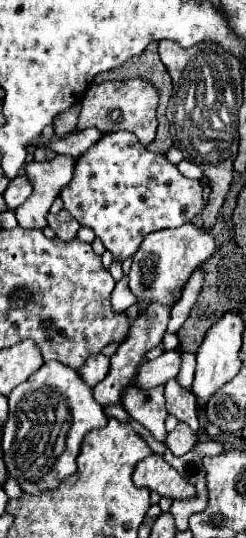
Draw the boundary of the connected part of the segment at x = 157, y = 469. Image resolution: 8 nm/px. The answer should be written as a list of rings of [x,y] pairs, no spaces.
[[[150,455],[142,459],[132,473],[136,487],[146,487],[170,499],[194,499],[196,487],[182,479],[176,469],[172,469],[160,455]]]

